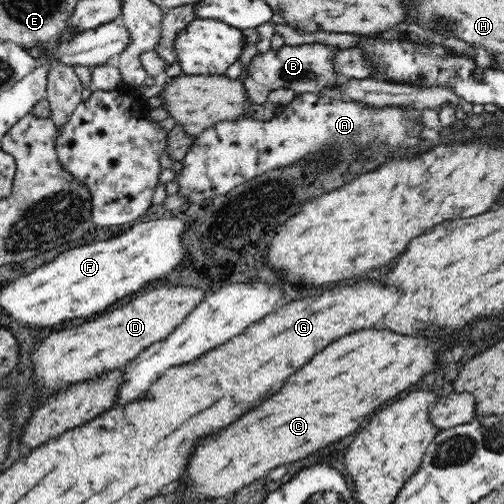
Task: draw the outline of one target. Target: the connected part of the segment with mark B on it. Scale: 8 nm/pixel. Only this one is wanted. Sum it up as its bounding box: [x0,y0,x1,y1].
[243,43,348,104]

